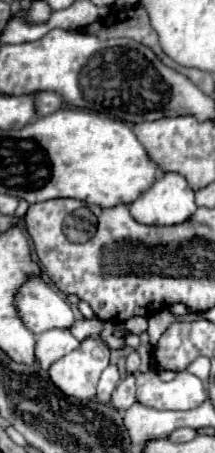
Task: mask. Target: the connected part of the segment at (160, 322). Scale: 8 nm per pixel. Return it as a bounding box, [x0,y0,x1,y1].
[148,309,174,349]

